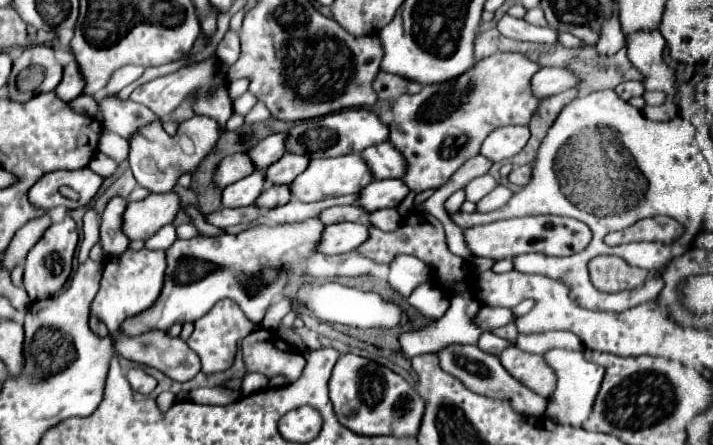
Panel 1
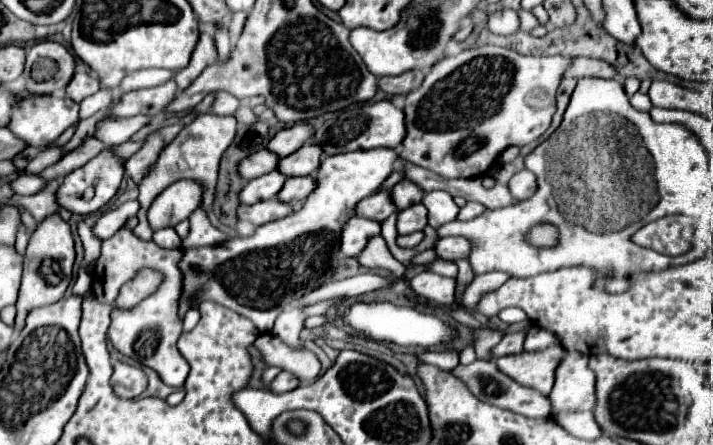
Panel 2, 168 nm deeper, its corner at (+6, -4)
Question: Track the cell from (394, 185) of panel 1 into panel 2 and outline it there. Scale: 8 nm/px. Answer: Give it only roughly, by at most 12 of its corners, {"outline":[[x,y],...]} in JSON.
{"outline":[[408,179],[394,185],[394,203],[406,209],[420,203],[424,191]]}

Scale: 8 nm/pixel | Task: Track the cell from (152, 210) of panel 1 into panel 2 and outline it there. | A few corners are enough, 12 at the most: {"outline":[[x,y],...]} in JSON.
{"outline":[[180,179],[148,209],[152,229],[174,227],[202,203],[204,185]]}

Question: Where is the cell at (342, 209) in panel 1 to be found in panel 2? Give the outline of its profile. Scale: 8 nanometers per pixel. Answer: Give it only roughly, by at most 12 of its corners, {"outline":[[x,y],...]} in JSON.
{"outline":[[390,189],[358,203],[356,213],[384,221],[396,213]]}

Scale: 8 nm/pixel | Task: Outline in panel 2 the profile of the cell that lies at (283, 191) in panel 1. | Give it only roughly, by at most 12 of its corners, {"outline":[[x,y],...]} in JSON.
{"outline":[[290,177],[278,199],[294,203],[316,189],[314,177]]}

